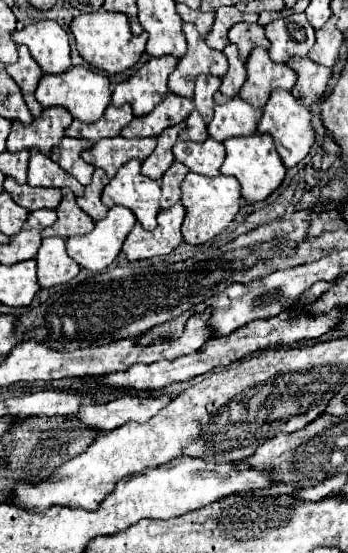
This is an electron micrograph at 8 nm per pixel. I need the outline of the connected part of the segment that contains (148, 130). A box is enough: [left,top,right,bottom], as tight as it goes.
[121,93,193,139]

